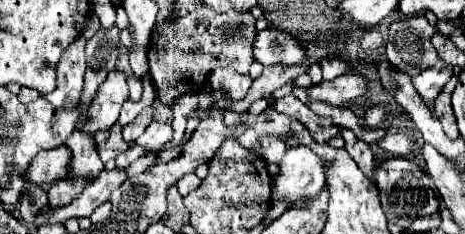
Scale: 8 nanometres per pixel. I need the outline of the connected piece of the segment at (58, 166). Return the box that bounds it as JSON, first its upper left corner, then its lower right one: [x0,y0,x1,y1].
[26,146,72,184]

